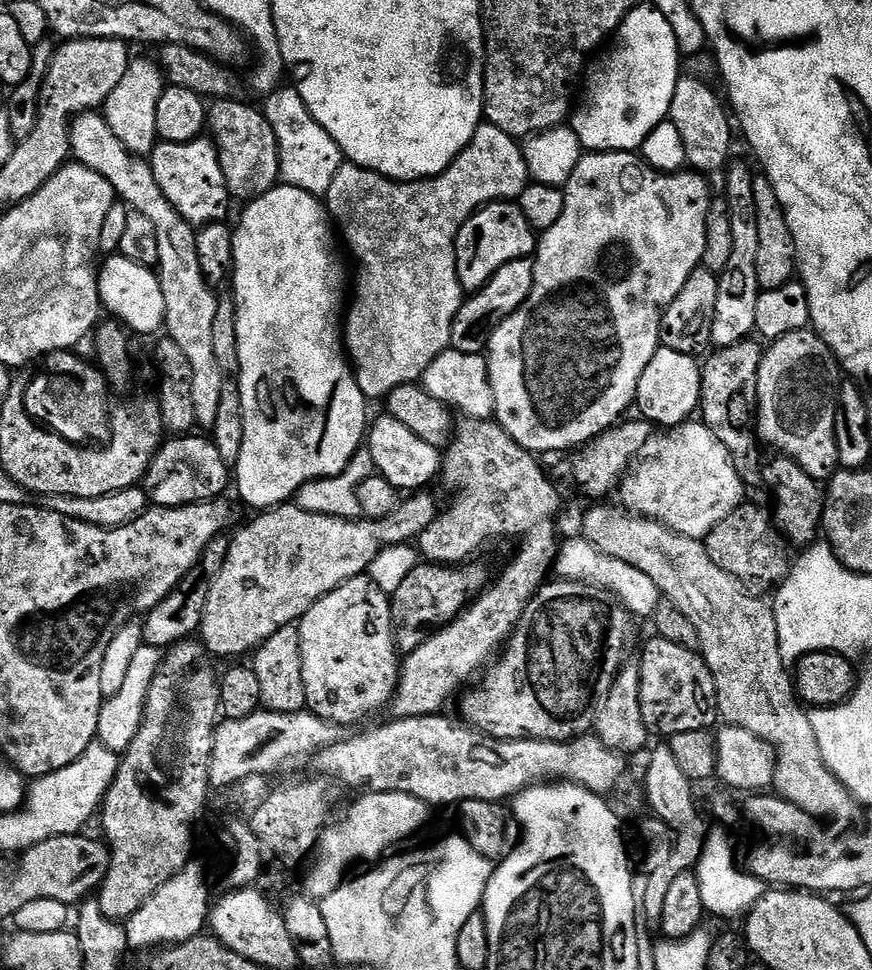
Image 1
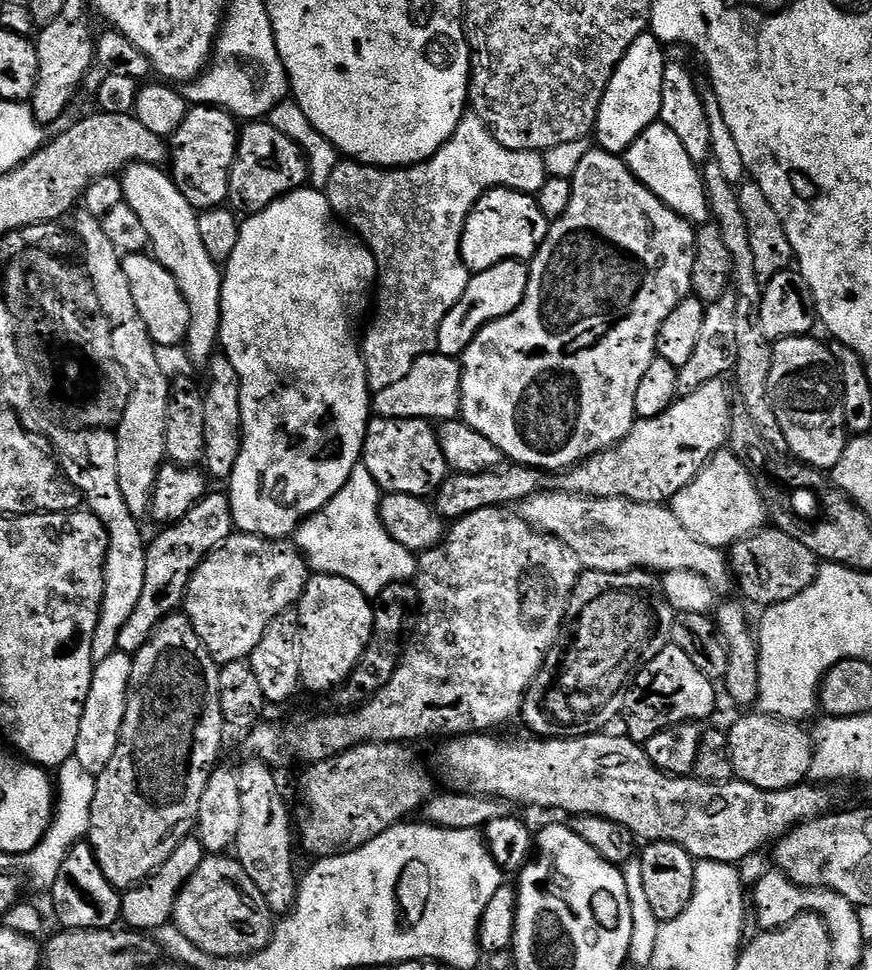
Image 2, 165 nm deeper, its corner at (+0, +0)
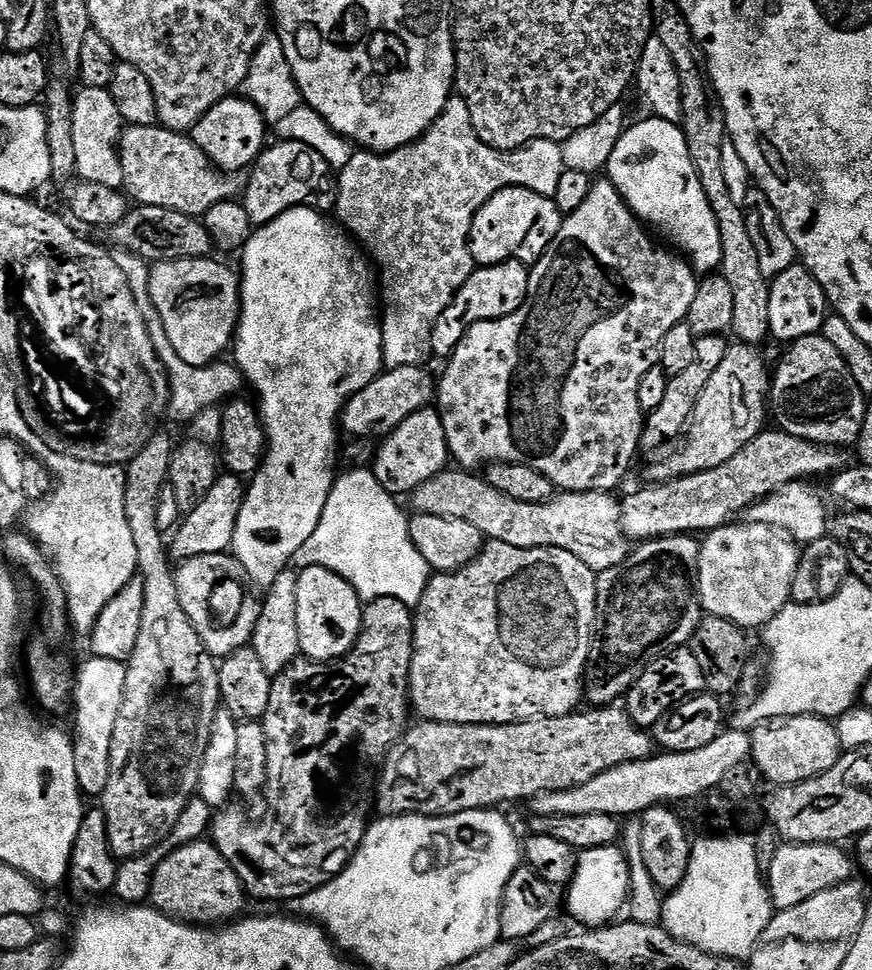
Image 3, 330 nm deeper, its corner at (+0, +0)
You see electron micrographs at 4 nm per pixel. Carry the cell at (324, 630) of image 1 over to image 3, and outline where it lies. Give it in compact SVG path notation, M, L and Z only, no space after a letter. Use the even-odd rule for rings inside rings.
M322 566L298 572L298 642L307 659L327 662L343 660L360 637L364 610L355 589L338 574Z

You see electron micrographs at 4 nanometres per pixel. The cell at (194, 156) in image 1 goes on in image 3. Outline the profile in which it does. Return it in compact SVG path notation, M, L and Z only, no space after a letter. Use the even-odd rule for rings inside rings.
M233 94L227 100L218 102L218 106L206 110L202 119L192 127L190 135L202 154L206 154L206 158L210 158L216 168L224 172L243 173L251 169L264 151L269 139L268 132L270 136L270 125L264 119L262 110L258 110L258 106L254 106L254 102L247 98Z

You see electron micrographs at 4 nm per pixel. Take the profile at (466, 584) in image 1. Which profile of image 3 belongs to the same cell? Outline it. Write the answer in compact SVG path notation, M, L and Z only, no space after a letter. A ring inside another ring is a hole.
M382 597L377 600L367 601L363 605L364 617L360 627L360 637L356 639L356 644L344 655L343 660L330 660L321 662L307 658L298 658L282 670L272 681L270 690L270 706L266 706L266 714L262 721L266 730L266 787L263 795L268 796L268 804L272 807L272 820L264 824L264 828L256 828L249 834L236 820L231 820L227 816L227 811L220 810L212 817L212 827L210 829L210 839L216 845L216 849L230 862L234 874L242 882L245 893L256 900L289 900L295 902L310 894L315 888L320 888L326 882L333 880L337 874L345 868L352 856L360 848L364 841L364 835L368 832L370 817L374 812L374 797L376 795L376 782L380 766L384 759L388 757L388 751L400 741L409 727L410 701L408 699L408 679L410 678L410 662L412 661L412 625L414 623L414 612L406 602L399 601L394 597Z

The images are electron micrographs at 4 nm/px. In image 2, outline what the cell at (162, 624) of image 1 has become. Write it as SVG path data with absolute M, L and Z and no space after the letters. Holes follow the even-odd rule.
M209 491L207 496L176 524L159 529L156 537L151 537L146 548L146 582L142 582L142 598L134 606L122 634L118 634L118 649L134 654L154 634L154 630L167 616L179 613L184 603L184 595L192 572L215 548L221 548L234 535L236 523L232 517L232 504L223 491Z

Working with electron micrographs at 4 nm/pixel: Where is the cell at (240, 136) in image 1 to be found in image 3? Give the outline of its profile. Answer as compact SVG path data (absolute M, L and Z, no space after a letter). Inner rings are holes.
M277 139L275 143L265 147L246 176L242 203L252 225L269 224L286 210L301 206L331 213L336 206L338 176L326 158L310 146L302 146L302 142Z

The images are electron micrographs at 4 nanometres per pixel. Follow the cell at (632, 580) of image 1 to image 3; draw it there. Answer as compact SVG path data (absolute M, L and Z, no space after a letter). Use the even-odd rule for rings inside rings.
M731 522L715 528L703 537L700 546L696 591L700 593L701 609L709 616L726 618L745 630L763 629L791 601L792 582L800 565L800 553L801 549L793 537L768 524Z

